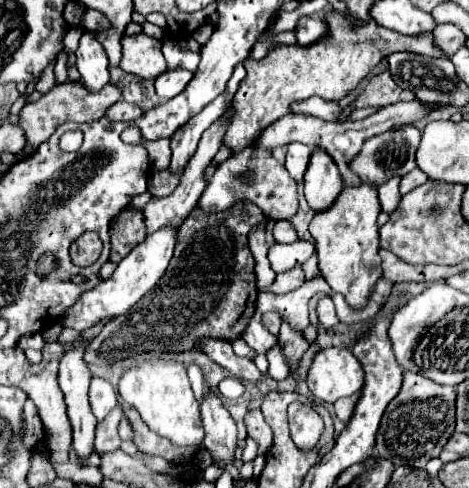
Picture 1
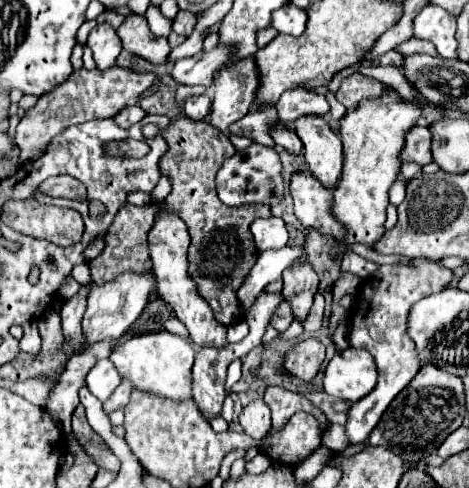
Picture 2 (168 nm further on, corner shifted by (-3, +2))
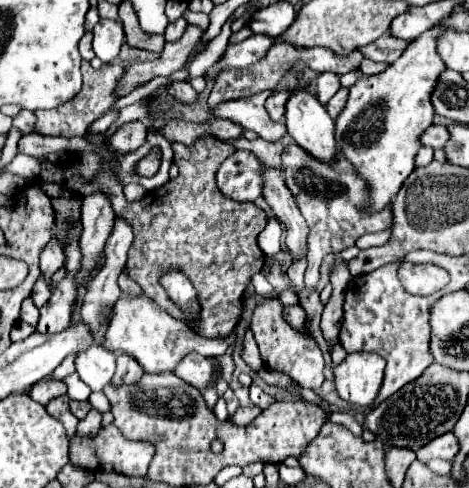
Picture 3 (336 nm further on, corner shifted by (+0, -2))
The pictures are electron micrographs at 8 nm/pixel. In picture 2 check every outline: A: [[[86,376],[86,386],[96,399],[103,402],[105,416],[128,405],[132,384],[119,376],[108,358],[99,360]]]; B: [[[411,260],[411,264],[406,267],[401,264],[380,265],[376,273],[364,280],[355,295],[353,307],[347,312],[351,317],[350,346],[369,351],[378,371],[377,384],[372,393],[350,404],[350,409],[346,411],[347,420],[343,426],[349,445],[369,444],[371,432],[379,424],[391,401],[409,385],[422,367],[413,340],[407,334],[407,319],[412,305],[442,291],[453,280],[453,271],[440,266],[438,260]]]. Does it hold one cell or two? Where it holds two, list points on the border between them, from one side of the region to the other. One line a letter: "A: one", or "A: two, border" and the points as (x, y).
A: two, border (122, 379), (113, 391), (104, 403)
B: one

